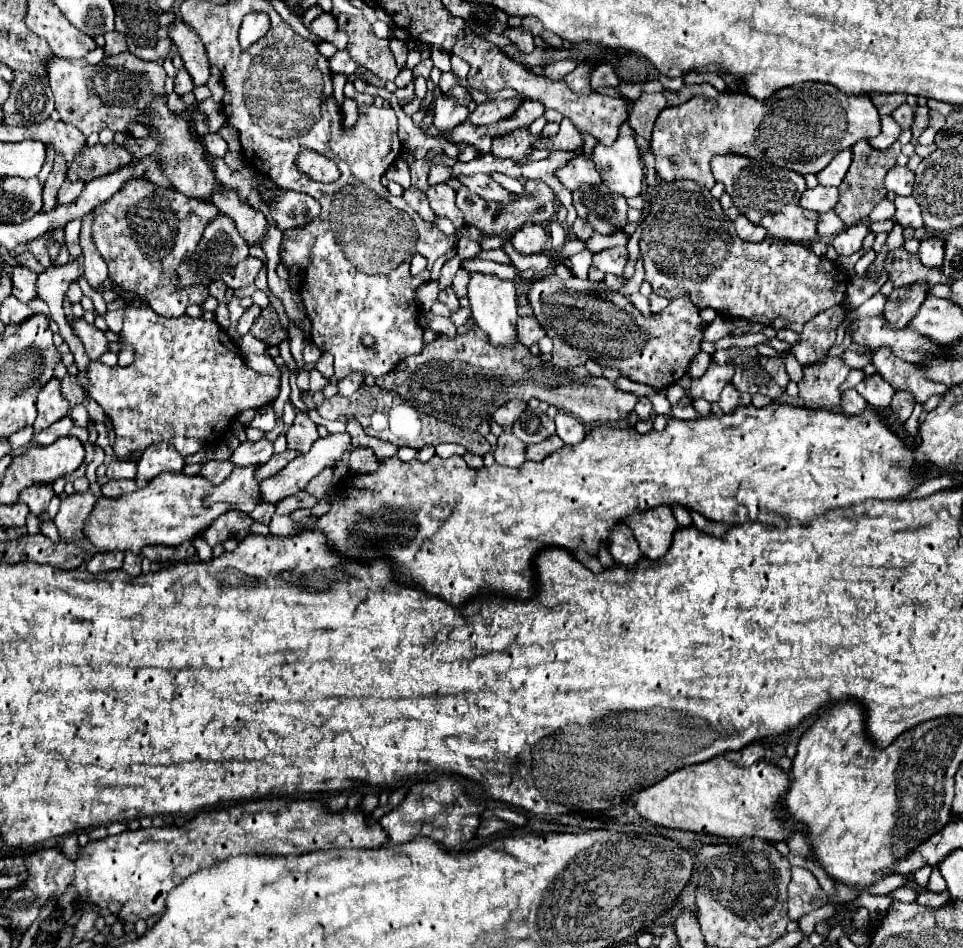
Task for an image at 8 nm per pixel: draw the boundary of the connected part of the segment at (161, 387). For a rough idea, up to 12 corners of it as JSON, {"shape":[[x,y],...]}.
{"shape":[[124,309],[130,367],[88,395],[124,459],[192,455],[276,401],[216,321]]}

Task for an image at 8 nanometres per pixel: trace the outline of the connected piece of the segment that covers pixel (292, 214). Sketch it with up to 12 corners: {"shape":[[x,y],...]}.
{"shape":[[274,193],[270,215],[278,229],[300,227],[320,215],[306,193]]}

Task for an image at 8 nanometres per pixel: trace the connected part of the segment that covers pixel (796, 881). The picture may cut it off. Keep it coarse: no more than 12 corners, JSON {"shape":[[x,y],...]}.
{"shape":[[792,867],[788,913],[798,921],[820,909],[826,895],[816,877]]}

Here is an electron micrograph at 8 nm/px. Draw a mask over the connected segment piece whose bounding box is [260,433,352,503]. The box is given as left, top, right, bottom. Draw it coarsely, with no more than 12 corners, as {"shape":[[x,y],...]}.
{"shape":[[346,433],[318,439],[306,455],[260,481],[260,503],[298,493],[350,447]]}

